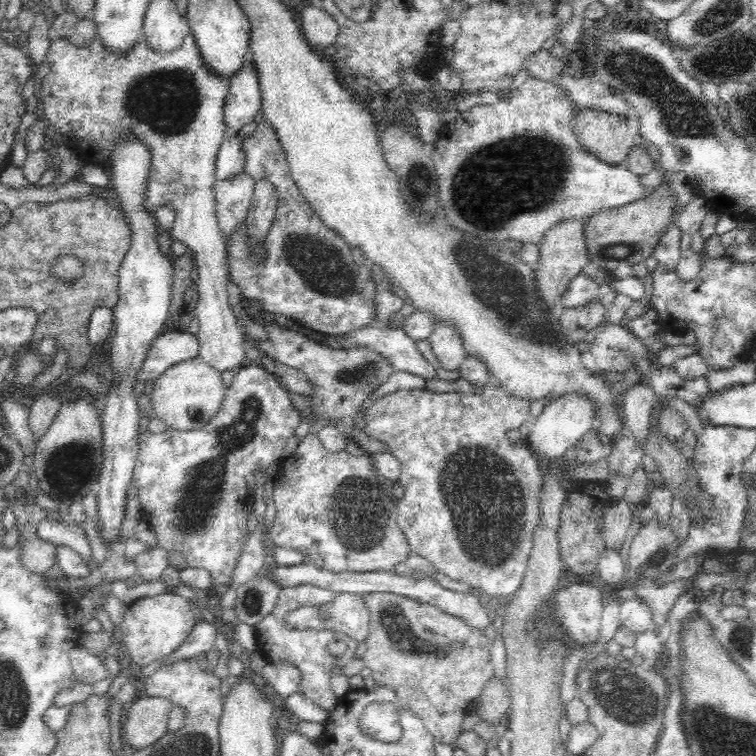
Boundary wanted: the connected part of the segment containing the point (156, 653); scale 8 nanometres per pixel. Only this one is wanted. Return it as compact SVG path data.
M158 594L132 604L122 620L122 642L126 646L126 654L132 664L138 668L148 668L152 662L164 662L170 654L174 654L188 638L188 634L198 626L202 614L192 610L188 598L178 594Z

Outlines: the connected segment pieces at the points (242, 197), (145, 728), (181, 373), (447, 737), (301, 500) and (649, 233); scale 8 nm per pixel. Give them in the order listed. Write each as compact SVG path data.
M240 172L226 182L214 184L214 200L216 200L216 218L222 230L224 242L236 232L240 224L246 224L248 210L254 200L256 178L248 172Z
M138 698L124 712L124 738L130 752L152 748L168 734L172 702L166 698Z
M196 356L196 358L190 358L188 362L172 366L170 370L166 370L166 374L154 380L150 402L152 402L156 420L162 420L170 430L184 432L184 430L204 428L220 410L224 394L226 394L226 388L222 382L222 372L214 370L208 362Z
M364 594L364 604L370 612L370 634L362 660L372 670L372 684L394 690L398 704L422 718L434 740L458 746L456 738L462 734L464 718L474 708L472 702L496 676L492 648L486 644L488 636L470 628L462 618L400 594Z
M318 434L308 436L300 442L294 456L282 460L278 464L278 472L272 476L274 480L274 506L276 516L272 522L272 540L278 548L288 548L310 558L316 568L342 574L372 574L372 572L394 572L400 562L404 562L412 550L406 540L406 534L398 528L396 520L396 500L390 492L390 486L378 476L372 456L350 456L348 452L330 454L324 450Z
M668 184L658 186L648 198L642 198L638 202L630 202L628 206L620 206L614 210L600 210L592 218L586 220L584 226L584 238L586 238L586 250L592 264L598 264L604 272L612 274L620 262L628 262L630 266L636 266L640 262L646 262L654 256L654 246L658 246L660 238L666 234L672 218L676 216L676 194L670 190Z

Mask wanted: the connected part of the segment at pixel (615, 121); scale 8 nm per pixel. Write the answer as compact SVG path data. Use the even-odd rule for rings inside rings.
M578 110L574 120L578 142L608 164L626 164L632 148L638 146L638 136L628 132L628 120L600 110Z

